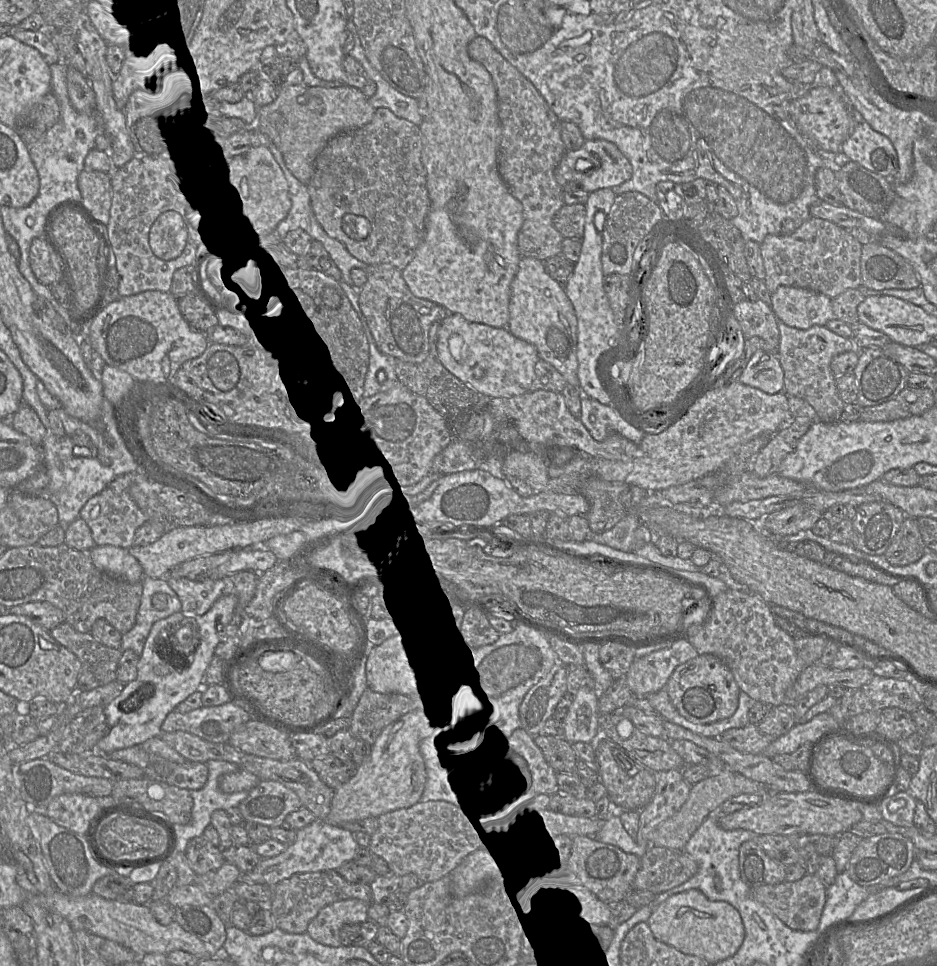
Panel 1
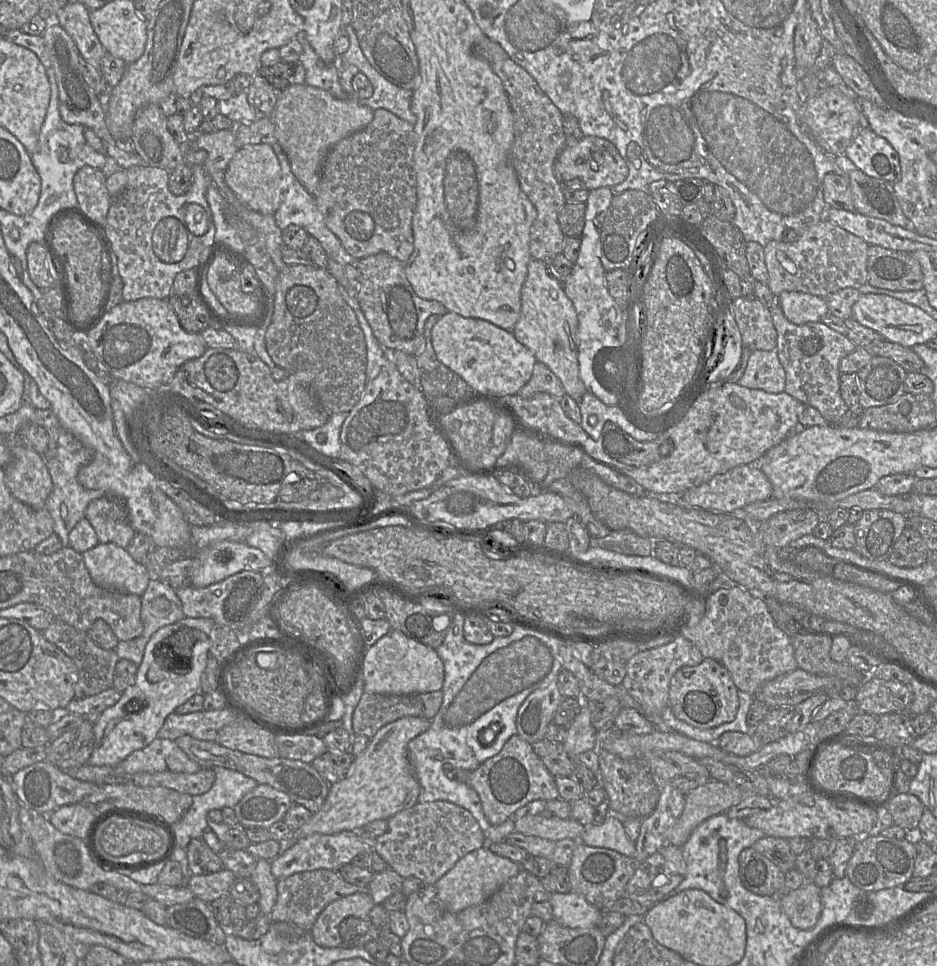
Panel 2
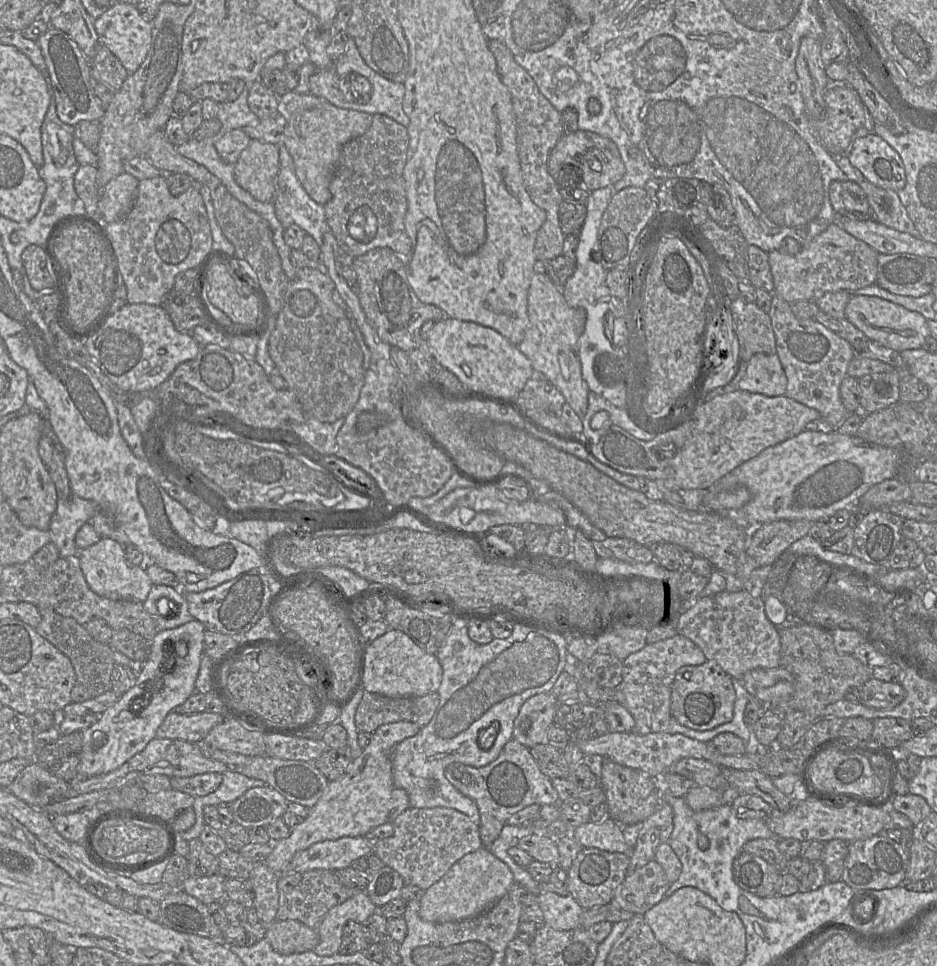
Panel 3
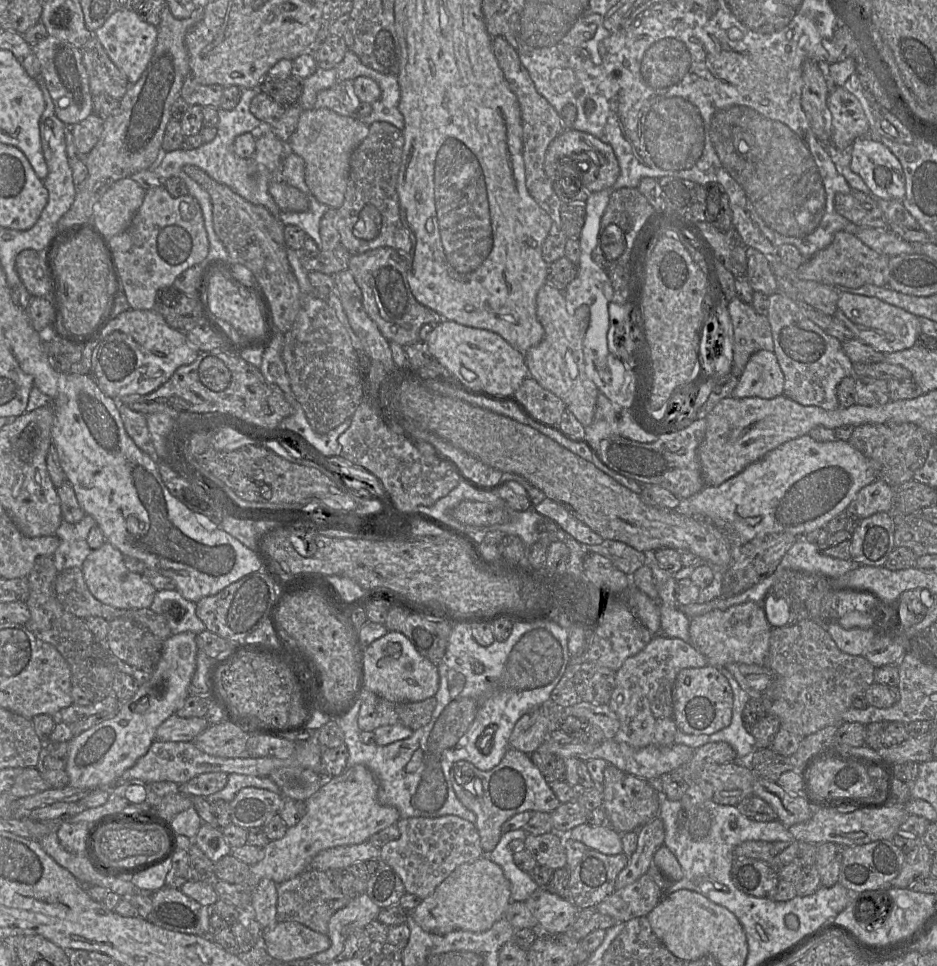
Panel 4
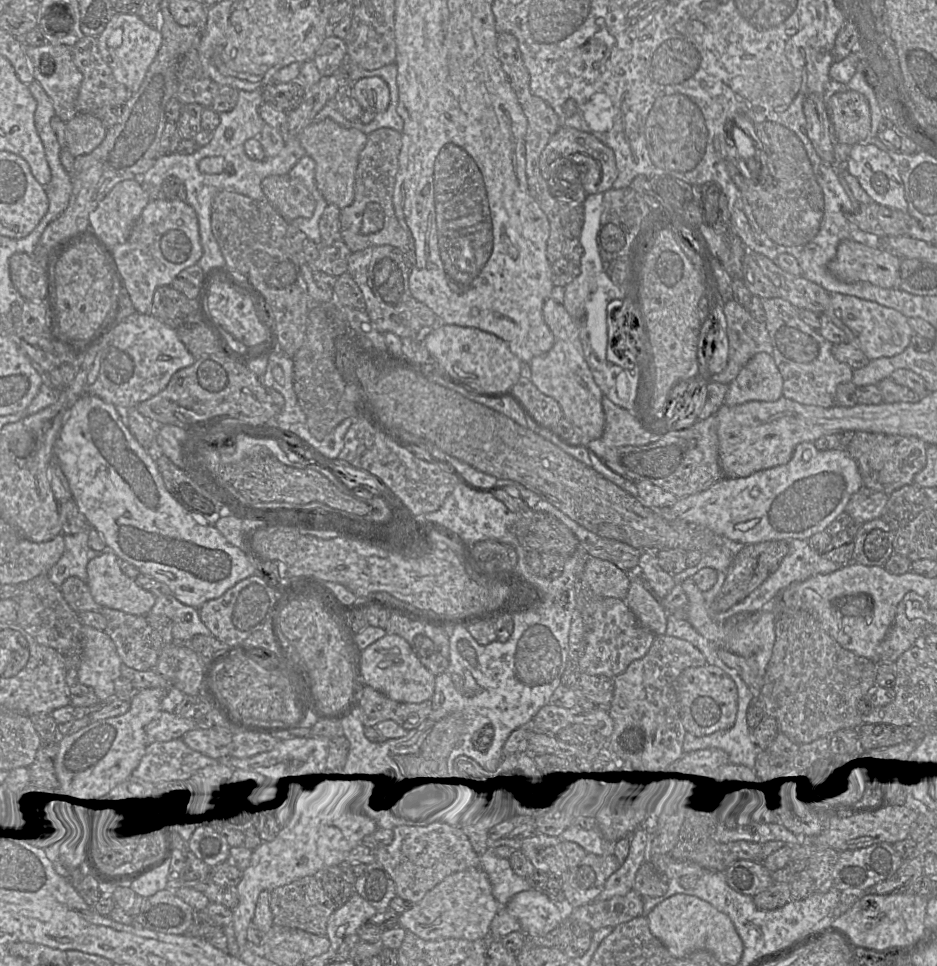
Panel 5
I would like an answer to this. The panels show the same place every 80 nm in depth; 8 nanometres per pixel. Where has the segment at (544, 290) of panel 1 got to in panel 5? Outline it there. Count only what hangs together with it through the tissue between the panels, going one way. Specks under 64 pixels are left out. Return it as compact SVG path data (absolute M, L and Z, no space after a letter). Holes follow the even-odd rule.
M552 297L544 302L542 314L554 335L554 345L548 352L534 357L529 362L526 366L528 377L543 394L558 402L563 417L581 432L581 443L587 445L591 440L600 438L604 432L603 393L585 360L578 323L568 314L564 306Z

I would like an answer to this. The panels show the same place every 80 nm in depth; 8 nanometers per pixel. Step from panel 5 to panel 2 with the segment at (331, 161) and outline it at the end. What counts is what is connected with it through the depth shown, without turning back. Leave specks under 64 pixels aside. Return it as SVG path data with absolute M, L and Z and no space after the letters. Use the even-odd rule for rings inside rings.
M291 84L277 92L277 102L269 117L275 124L277 142L286 154L293 174L308 193L315 195L322 163L331 147L365 129L373 120L374 110L357 98L339 100L323 89L307 84Z

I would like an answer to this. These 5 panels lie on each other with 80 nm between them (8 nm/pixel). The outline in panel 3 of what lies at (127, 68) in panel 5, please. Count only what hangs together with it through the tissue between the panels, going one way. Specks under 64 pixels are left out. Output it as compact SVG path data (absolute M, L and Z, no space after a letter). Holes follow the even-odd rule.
M118 2L94 20L94 28L101 46L106 47L124 66L128 75L133 74L145 60L150 48L152 27L132 4Z

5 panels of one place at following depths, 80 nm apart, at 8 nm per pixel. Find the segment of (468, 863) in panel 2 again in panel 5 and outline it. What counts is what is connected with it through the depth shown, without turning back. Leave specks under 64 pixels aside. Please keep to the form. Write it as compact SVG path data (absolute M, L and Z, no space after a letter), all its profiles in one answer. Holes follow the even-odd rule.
M484 866L457 871L447 878L417 907L403 914L403 926L422 938L478 940L489 937L490 925L501 909L492 893L490 874Z

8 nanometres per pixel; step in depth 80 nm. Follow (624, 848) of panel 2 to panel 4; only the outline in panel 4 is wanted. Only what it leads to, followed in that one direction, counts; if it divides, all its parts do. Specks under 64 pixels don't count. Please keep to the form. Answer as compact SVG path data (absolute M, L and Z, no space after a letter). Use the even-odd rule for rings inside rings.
M583 823L571 829L564 838L579 841L588 849L606 855L616 855L623 853L621 836L622 834L615 831L608 824L591 826Z

